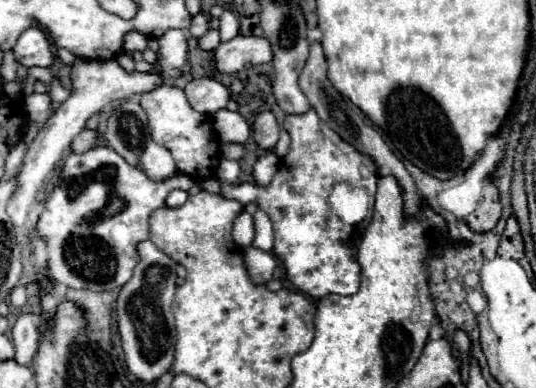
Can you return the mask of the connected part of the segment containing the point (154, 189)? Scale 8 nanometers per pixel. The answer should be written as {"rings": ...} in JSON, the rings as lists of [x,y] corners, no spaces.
{"rings":[[[107,146],[91,148],[83,154],[71,152],[61,166],[59,180],[51,194],[47,196],[45,208],[37,222],[37,234],[47,244],[47,268],[49,276],[67,288],[87,288],[93,292],[105,292],[121,288],[133,274],[135,264],[139,262],[137,244],[149,238],[149,216],[153,210],[165,204],[165,198],[171,190],[181,188],[189,190],[193,180],[185,174],[177,174],[163,182],[151,182],[145,172],[129,166],[117,152]]]}

